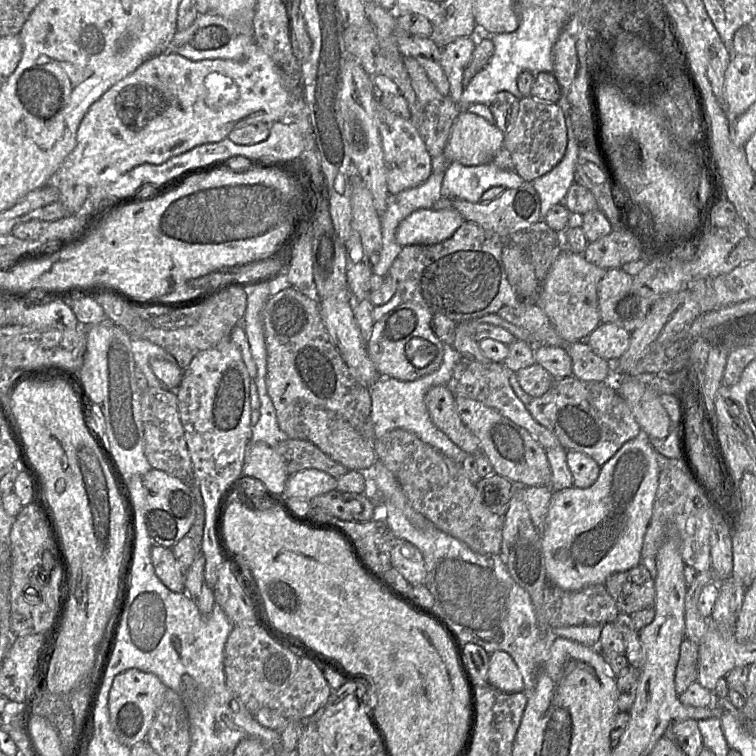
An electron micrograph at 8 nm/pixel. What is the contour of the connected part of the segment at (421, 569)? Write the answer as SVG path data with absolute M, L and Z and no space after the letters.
M394 537L391 564L412 586L424 583L427 574L425 562L411 543Z

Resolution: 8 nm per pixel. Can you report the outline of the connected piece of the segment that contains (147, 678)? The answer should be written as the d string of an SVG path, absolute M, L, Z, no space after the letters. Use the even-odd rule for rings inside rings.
M136 668L115 676L110 688L108 708L112 730L122 744L133 747L146 739L165 689L166 686L155 674Z

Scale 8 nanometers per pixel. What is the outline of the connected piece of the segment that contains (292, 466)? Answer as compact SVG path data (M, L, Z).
M288 438L279 443L275 450L285 460L289 476L303 470L316 469L338 479L348 472L346 467L329 458L308 440Z

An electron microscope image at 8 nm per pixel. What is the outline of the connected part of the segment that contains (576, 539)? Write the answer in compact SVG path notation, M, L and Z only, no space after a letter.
M636 437L600 467L598 479L589 488L553 492L541 546L547 576L554 585L579 591L589 585L605 584L610 575L641 563L642 543L658 486L657 454L645 439Z

